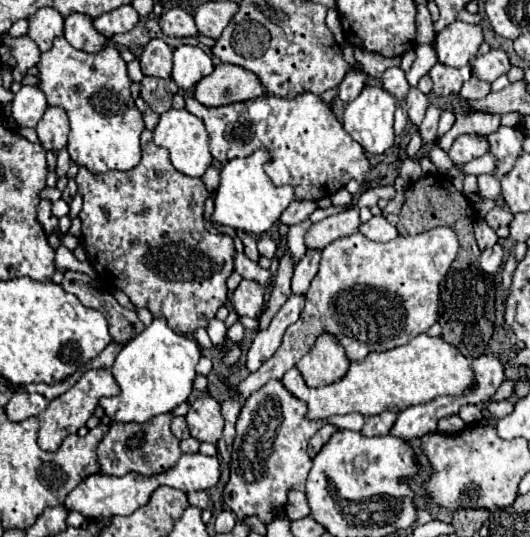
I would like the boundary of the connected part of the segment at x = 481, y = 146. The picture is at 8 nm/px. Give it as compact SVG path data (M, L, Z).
M472 134L472 136L460 136L452 144L450 158L452 158L454 164L464 164L464 162L470 162L474 158L484 156L486 152L490 152L486 138L480 136L480 134Z

